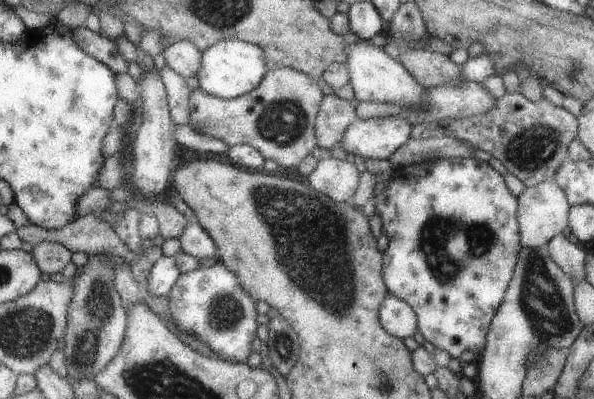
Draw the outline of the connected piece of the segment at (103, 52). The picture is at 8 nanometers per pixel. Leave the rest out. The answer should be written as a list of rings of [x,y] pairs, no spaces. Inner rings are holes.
[[[82,25],[75,30],[78,44],[94,58],[110,65],[114,72],[126,72],[128,64],[118,51],[116,42],[104,36],[101,32],[94,32]]]

